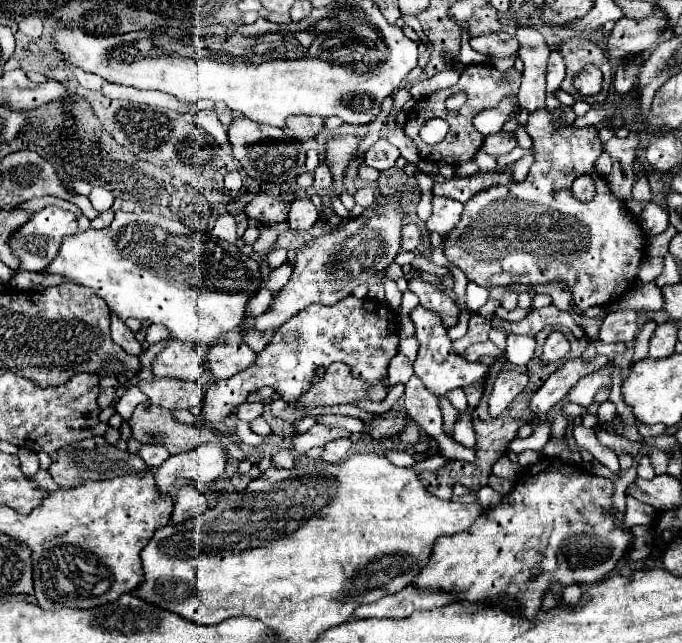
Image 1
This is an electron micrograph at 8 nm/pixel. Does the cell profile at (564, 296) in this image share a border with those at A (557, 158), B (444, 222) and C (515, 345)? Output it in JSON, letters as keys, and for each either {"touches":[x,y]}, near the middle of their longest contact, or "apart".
{"A":{"touches":[561,282]},"B":"apart","C":"apart"}

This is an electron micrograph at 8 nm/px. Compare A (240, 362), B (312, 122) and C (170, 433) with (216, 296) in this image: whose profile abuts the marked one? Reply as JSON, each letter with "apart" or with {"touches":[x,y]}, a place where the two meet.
{"A":{"touches":[224,336]},"B":"apart","C":"apart"}

